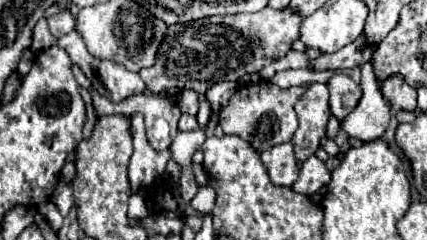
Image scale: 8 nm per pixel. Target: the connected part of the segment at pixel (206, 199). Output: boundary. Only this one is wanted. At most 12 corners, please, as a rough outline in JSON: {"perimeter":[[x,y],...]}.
{"perimeter":[[211,186],[199,188],[193,208],[209,214],[217,198]]}

